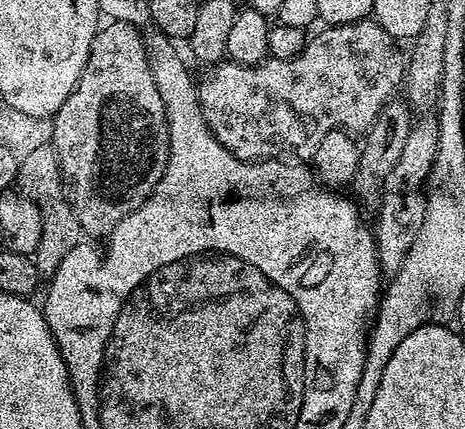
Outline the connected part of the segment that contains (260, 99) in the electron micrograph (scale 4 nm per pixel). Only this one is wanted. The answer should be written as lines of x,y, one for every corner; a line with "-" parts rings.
374,20
362,22
351,22
341,26
328,26
321,34
312,34
308,43
304,45
304,51
290,60
278,60
274,57
267,57
256,66
238,64
231,60
225,60
215,67
216,70
205,82
201,81
198,86
200,95
200,107
204,109
204,120
212,130
212,135
228,149
235,158
240,158
244,162
258,162
269,158
280,158
281,156
300,156
304,154
310,156
322,144
322,136
326,136
331,130
346,130
349,132
366,132
374,124
374,120
380,115
380,109
385,104
393,101
396,89
401,89
406,78
406,58
400,55
397,39
390,37

